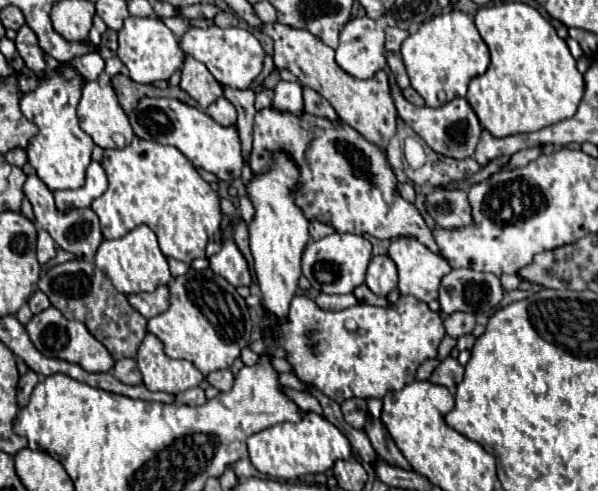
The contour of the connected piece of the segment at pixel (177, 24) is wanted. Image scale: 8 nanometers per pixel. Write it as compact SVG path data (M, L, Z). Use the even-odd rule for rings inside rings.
M172 17L161 20L165 23L165 25L168 25L168 27L172 29L172 32L176 35L176 37L178 37L178 39L180 39L180 37L182 37L188 29L190 29L190 23L188 21L186 23L184 18Z

